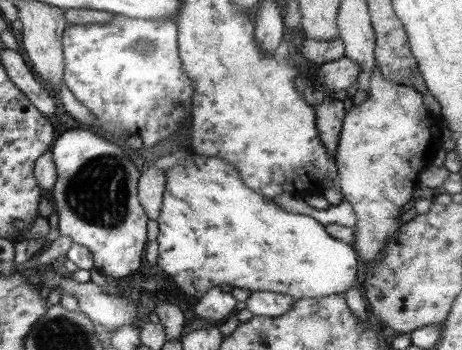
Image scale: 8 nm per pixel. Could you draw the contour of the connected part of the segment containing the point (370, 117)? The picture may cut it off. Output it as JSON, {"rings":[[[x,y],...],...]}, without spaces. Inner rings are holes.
{"rings":[[[375,61],[367,100],[356,107],[353,106],[345,114],[337,151],[336,163],[339,177],[336,184],[340,185],[344,197],[358,216],[354,228],[354,241],[360,251],[358,256],[361,257],[366,268],[370,262],[381,256],[386,240],[400,229],[402,207],[412,199],[414,189],[419,189],[419,173],[426,166],[432,165],[436,153],[441,148],[442,128],[435,115],[424,106],[422,96],[412,87],[400,86],[384,80]]]}

